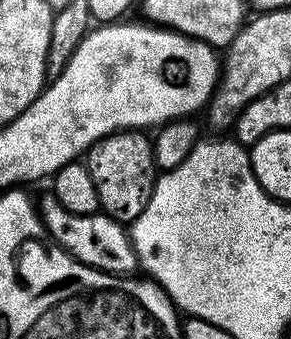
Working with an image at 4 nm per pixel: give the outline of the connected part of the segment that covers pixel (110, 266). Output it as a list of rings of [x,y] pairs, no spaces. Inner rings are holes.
[[[46,195],[42,207],[40,205],[40,216],[47,234],[70,256],[85,265],[115,275],[130,275],[139,268],[140,262],[137,253],[134,252],[134,242],[130,239],[127,226],[121,221],[112,219],[107,213],[101,211],[88,215],[69,213],[53,195]]]

